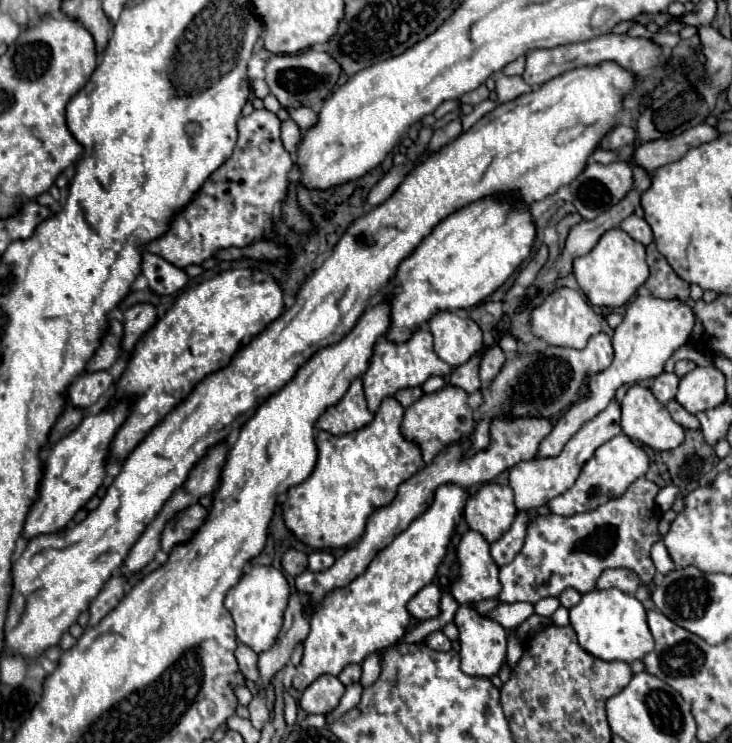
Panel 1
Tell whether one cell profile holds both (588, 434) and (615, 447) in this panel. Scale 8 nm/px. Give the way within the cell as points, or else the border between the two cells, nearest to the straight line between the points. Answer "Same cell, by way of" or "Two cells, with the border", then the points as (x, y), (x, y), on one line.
Two cells, with the border (571, 487), (576, 483), (584, 464), (592, 458), (594, 452), (604, 442), (608, 442), (610, 438), (623, 433)

